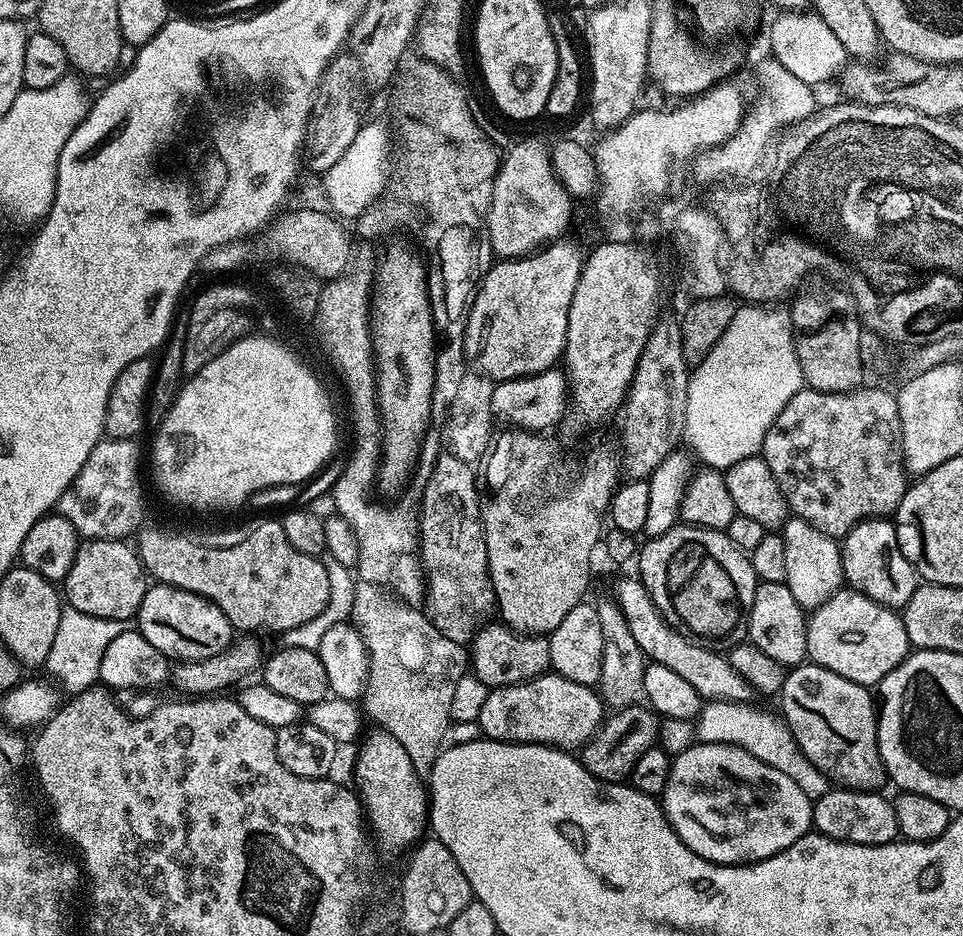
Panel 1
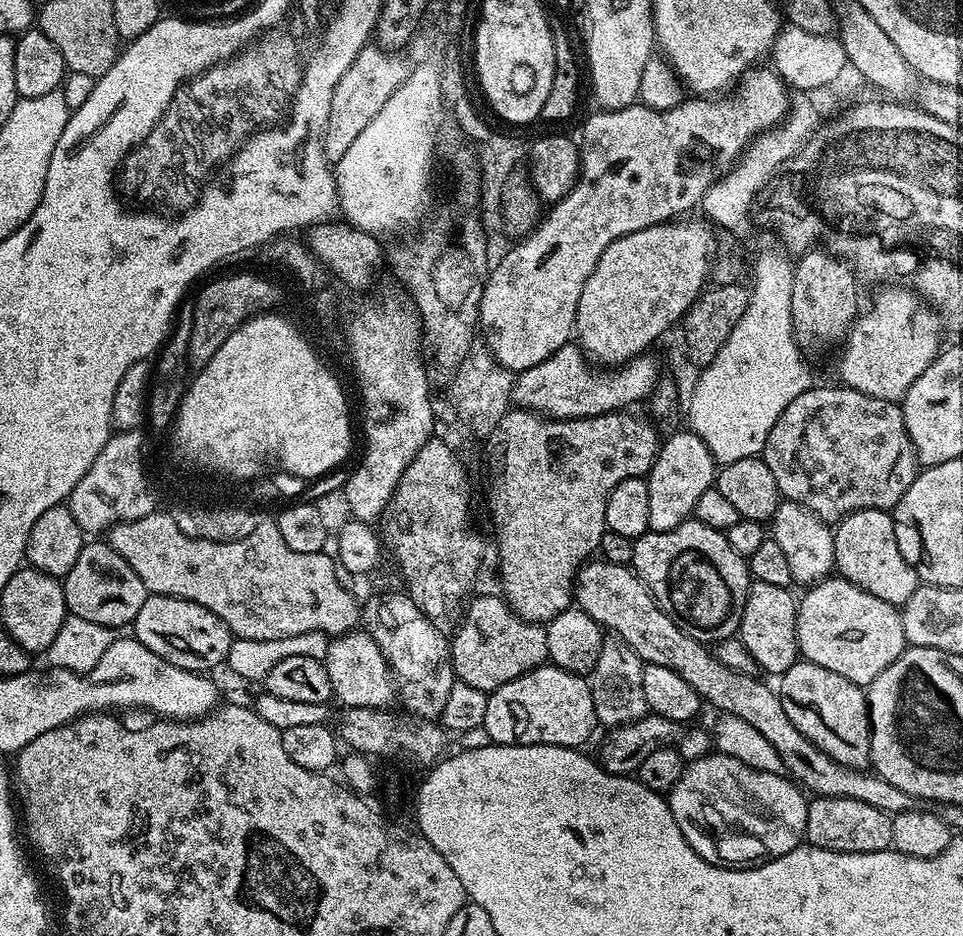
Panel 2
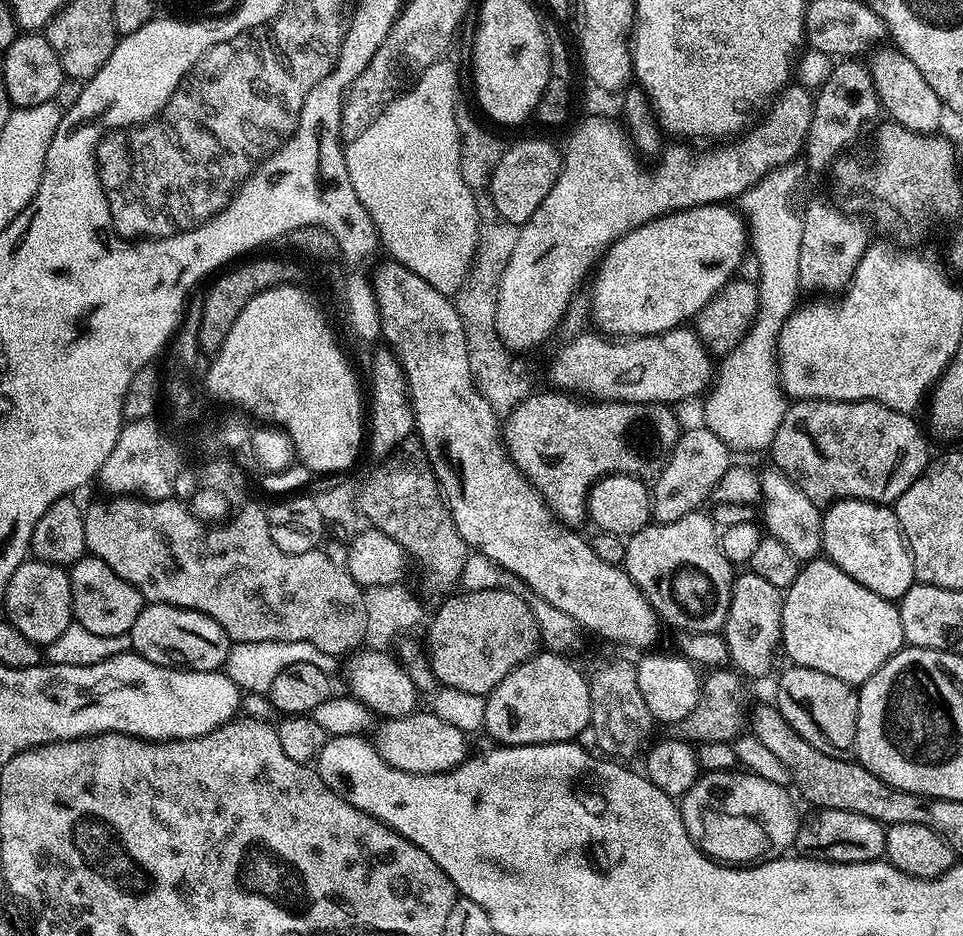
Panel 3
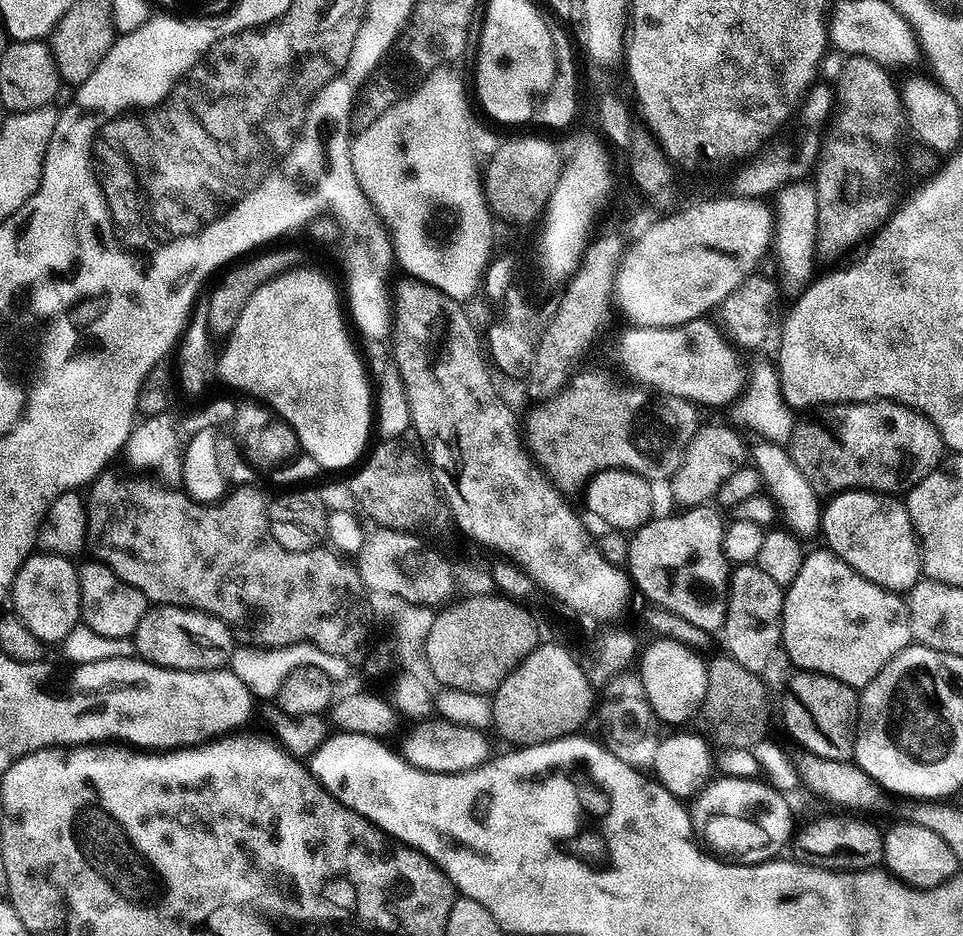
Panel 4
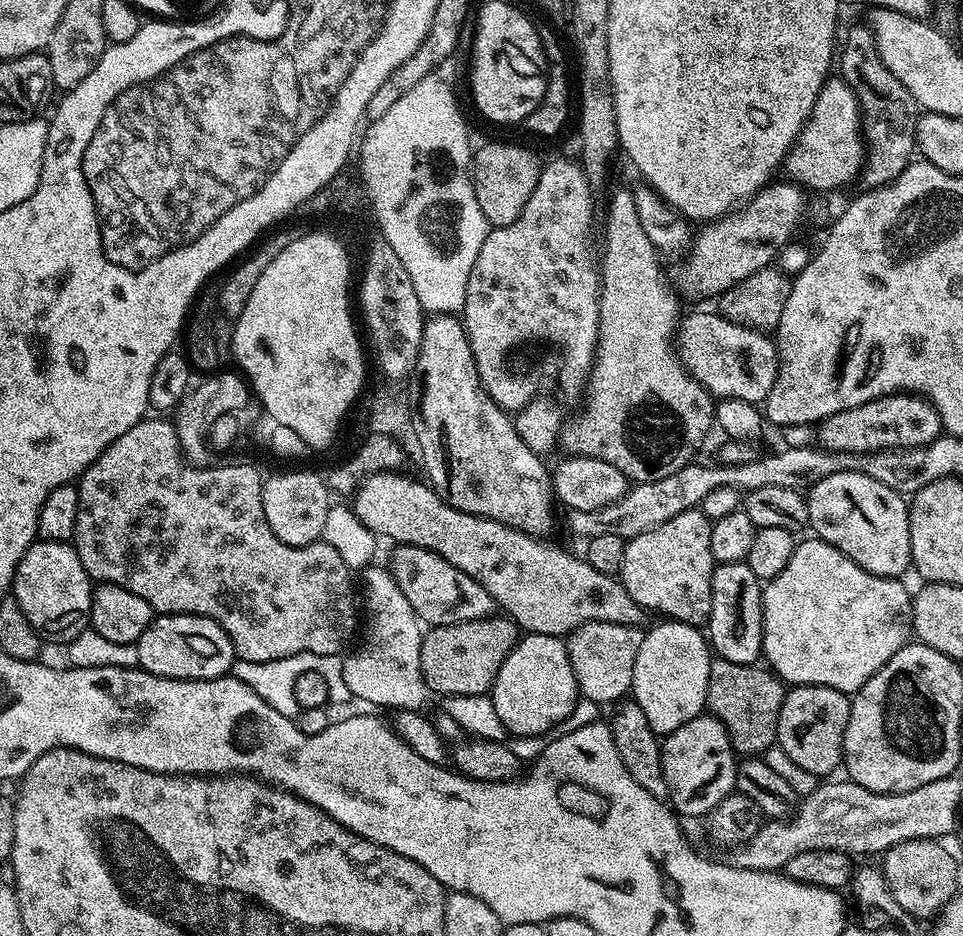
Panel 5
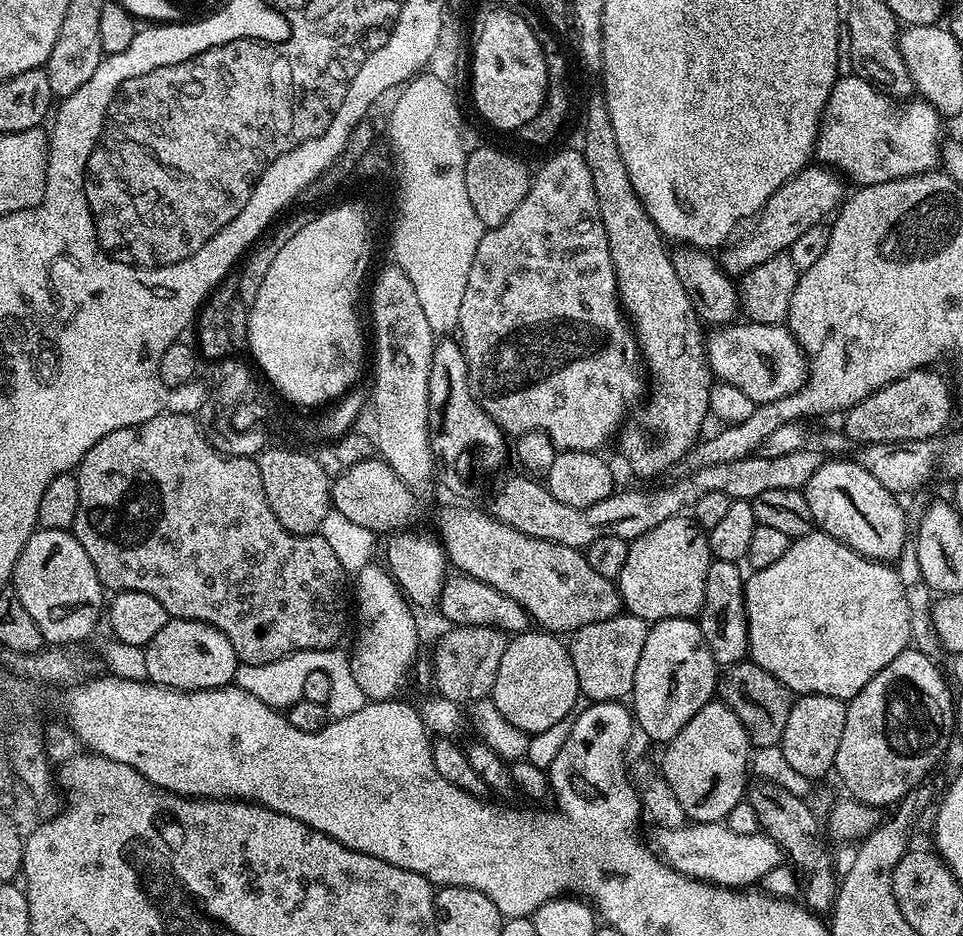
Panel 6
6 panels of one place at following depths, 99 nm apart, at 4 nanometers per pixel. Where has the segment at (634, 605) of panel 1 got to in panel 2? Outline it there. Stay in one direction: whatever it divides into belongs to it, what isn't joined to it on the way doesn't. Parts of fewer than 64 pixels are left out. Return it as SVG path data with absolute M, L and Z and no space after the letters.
M592 558L581 564L574 581L574 604L577 609L584 611L594 622L600 624L602 629L612 631L609 633L613 637L629 644L640 655L640 659L644 661L645 665L657 664L666 666L666 670L674 670L674 674L686 678L686 682L698 693L701 701L708 703L709 700L717 708L717 713L737 716L742 718L743 722L754 726L754 729L758 730L758 733L762 734L762 737L766 738L771 746L774 746L774 750L781 756L784 768L791 774L795 783L809 793L812 791L813 797L854 798L867 802L870 806L878 806L878 810L889 814L913 807L913 797L898 790L898 786L890 786L890 782L886 782L882 777L876 775L875 771L847 768L834 762L822 750L815 748L798 730L798 726L794 726L794 722L790 722L790 714L786 714L786 710L782 710L782 702L775 687L767 688L762 681L755 680L757 678L755 675L735 672L719 664L715 655L705 645L690 638L678 626L674 626L672 619L656 605L656 599L648 593L648 587L641 582L640 577L629 565L610 564L603 558Z

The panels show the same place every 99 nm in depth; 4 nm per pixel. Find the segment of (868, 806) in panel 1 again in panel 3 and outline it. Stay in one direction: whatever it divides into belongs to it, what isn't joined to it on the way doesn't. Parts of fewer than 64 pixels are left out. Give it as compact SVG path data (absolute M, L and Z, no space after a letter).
M822 808L811 813L813 816L806 815L799 821L795 850L808 858L817 860L829 860L835 864L861 864L871 860L879 860L884 856L884 847L886 846L885 825L879 824L874 818L870 818L861 812L854 810L834 810L833 808Z

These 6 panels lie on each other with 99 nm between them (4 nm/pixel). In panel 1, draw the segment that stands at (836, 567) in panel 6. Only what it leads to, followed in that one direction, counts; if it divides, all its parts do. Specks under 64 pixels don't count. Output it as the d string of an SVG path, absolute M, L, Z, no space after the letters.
M841 590L834 593L822 607L815 609L807 617L807 622L807 659L826 670L834 670L834 674L842 674L842 678L850 678L850 682L855 684L879 685L880 680L886 678L886 674L890 674L890 670L897 668L910 655L903 615L899 611L887 608L885 604L874 602L860 592Z

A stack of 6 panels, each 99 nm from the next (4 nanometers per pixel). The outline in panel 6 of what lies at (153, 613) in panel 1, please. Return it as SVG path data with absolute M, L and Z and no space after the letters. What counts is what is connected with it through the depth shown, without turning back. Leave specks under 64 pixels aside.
M168 619L166 626L162 626L143 649L147 679L164 688L177 688L183 692L226 688L236 678L238 661L234 646L230 646L226 634L200 620Z

